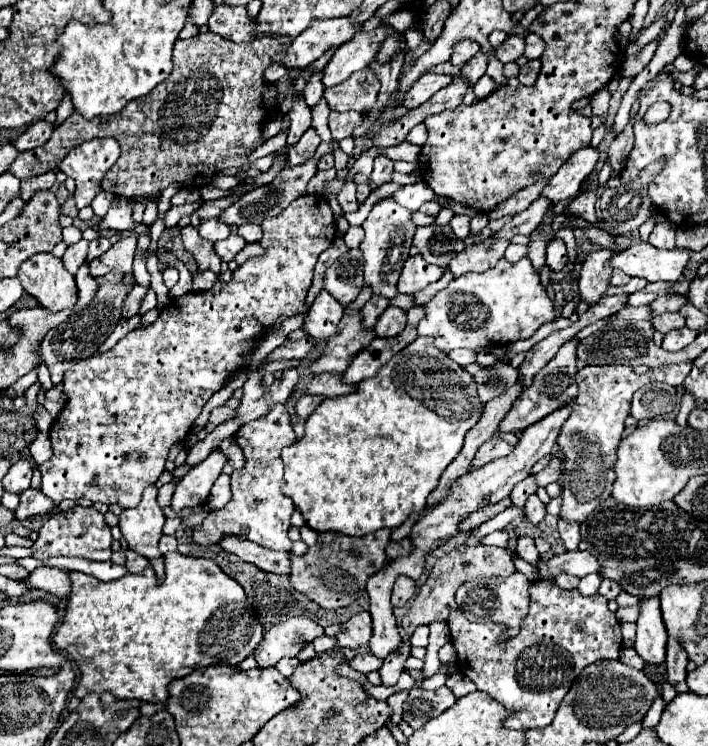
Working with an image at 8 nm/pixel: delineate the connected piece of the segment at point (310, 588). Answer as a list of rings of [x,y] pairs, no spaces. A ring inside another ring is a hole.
[[[379,530],[375,534],[365,536],[363,540],[355,540],[349,536],[339,536],[333,532],[325,532],[319,534],[319,540],[313,548],[309,548],[309,552],[305,556],[293,556],[291,554],[291,582],[293,588],[303,592],[305,596],[309,596],[313,602],[317,602],[321,608],[327,610],[337,610],[337,608],[345,608],[351,602],[355,602],[359,596],[365,594],[365,582],[371,574],[375,574],[375,570],[381,570],[387,562],[385,556],[385,546],[391,538],[391,530]],[[347,542],[355,542],[353,548],[359,548],[361,552],[357,556],[347,552]]]

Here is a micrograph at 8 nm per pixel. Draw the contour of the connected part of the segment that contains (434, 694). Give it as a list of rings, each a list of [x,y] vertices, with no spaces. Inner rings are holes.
[[[419,686],[411,688],[409,698],[403,702],[403,720],[413,728],[419,730],[427,720],[437,718],[445,710],[449,710],[457,698],[453,692],[443,686],[437,690],[421,690]]]

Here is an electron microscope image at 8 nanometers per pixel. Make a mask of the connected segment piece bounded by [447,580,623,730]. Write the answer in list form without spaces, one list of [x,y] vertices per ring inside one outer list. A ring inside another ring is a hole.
[[[537,580],[529,588],[531,608],[519,636],[499,644],[501,626],[493,622],[469,622],[461,610],[447,616],[451,642],[465,674],[481,692],[487,692],[507,710],[513,710],[509,728],[529,730],[549,726],[555,712],[581,670],[597,660],[619,660],[621,622],[607,608],[601,594],[583,596],[579,590],[563,590],[555,580]]]

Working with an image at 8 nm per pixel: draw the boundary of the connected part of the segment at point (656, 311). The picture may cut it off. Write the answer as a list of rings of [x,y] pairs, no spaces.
[[[663,294],[663,296],[655,298],[649,306],[653,306],[653,316],[659,316],[659,314],[665,314],[665,312],[677,312],[685,302],[687,302],[687,296]]]

